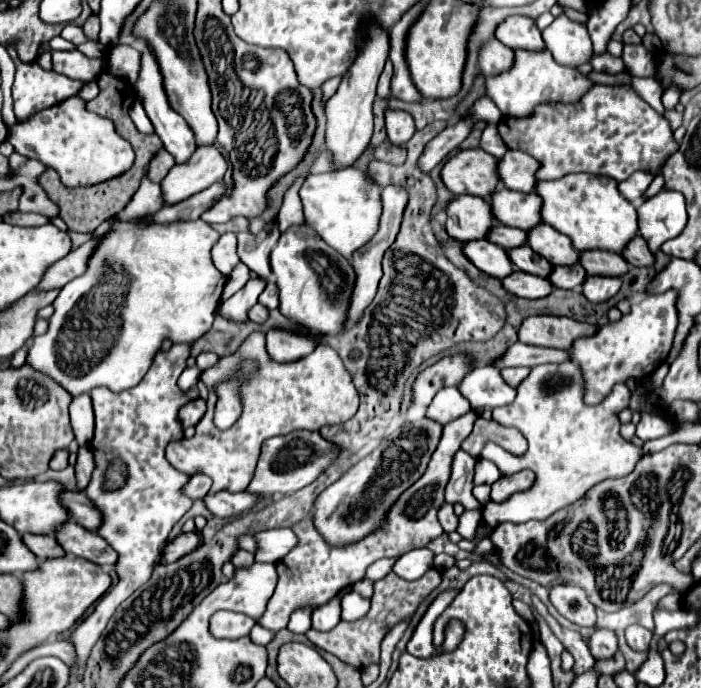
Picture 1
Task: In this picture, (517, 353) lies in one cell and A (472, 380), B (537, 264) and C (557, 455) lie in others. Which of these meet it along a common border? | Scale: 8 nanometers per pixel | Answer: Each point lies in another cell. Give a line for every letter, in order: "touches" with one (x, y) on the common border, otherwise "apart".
A: touches (495, 367)
B: apart
C: touches (549, 362)

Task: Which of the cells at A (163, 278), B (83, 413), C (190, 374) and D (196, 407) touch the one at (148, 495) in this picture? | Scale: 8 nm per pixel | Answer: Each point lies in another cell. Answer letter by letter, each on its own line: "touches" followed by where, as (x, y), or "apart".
A: touches (132, 385)
B: touches (94, 418)
C: touches (178, 385)
D: touches (181, 407)

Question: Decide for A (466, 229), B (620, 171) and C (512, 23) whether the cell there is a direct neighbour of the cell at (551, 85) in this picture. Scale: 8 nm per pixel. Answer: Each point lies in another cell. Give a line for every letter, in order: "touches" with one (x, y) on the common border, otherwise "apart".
A: apart
B: touches (550, 102)
C: touches (528, 49)

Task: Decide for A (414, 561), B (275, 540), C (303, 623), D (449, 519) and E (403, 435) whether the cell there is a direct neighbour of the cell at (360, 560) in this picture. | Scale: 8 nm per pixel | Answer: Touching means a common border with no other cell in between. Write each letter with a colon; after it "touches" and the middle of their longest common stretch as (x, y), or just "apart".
A: touches (411, 550)
B: touches (293, 546)
C: touches (296, 609)
D: touches (437, 517)
E: touches (387, 510)

